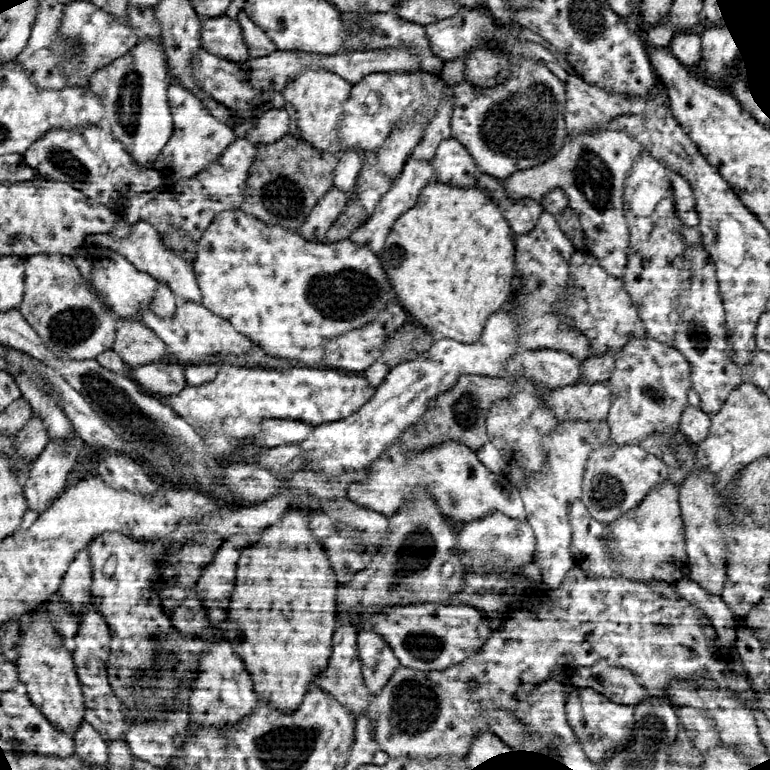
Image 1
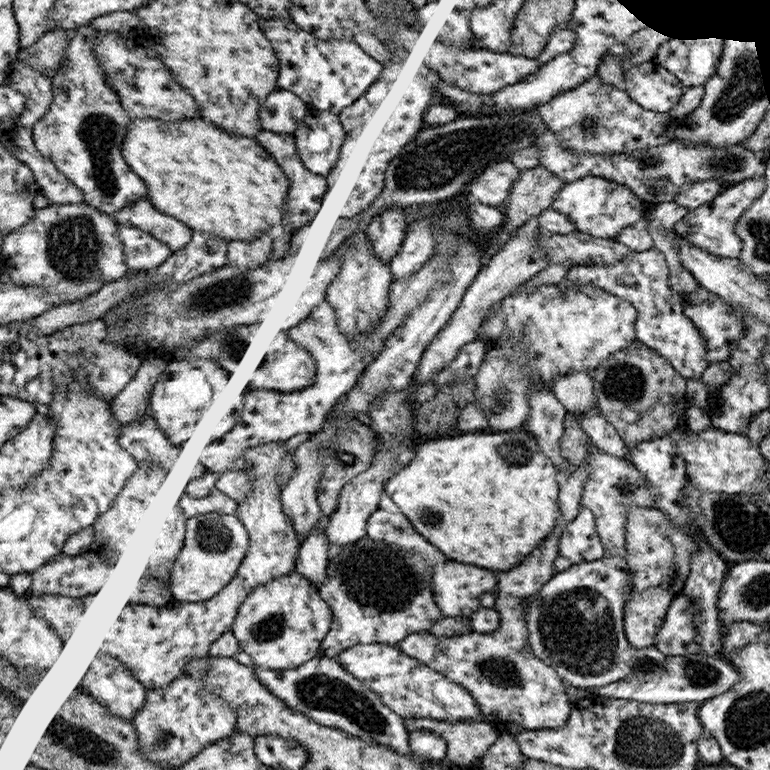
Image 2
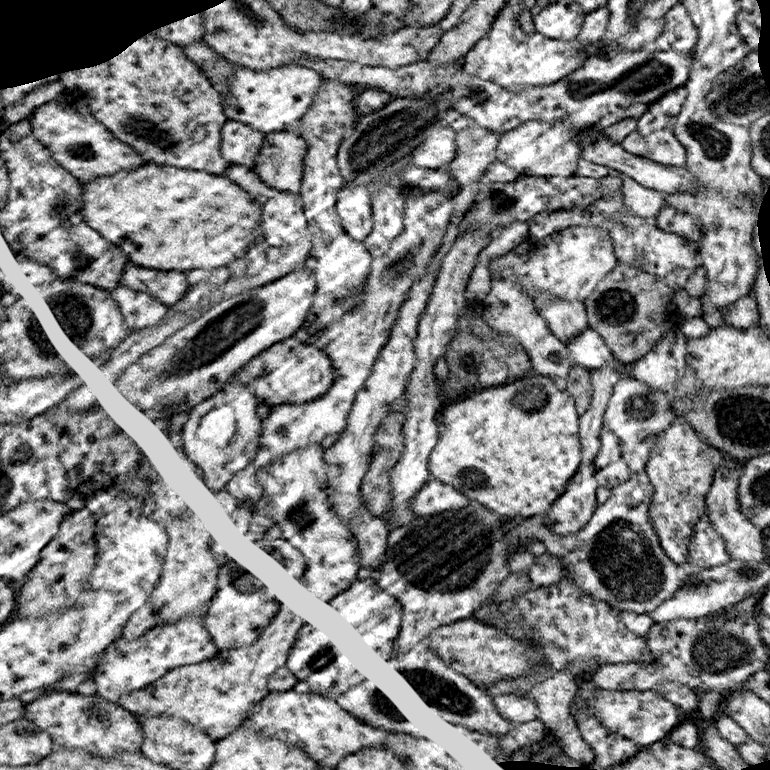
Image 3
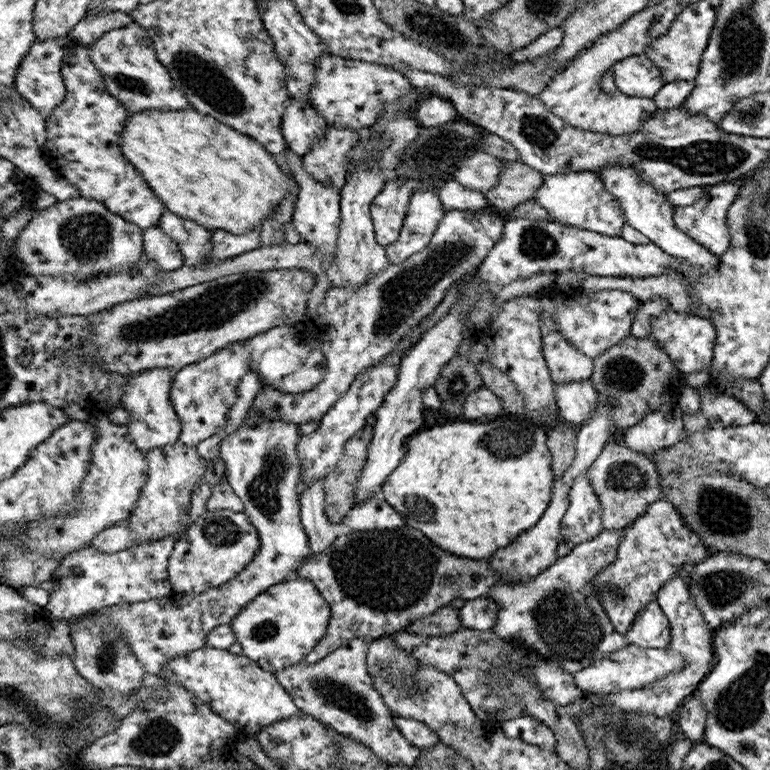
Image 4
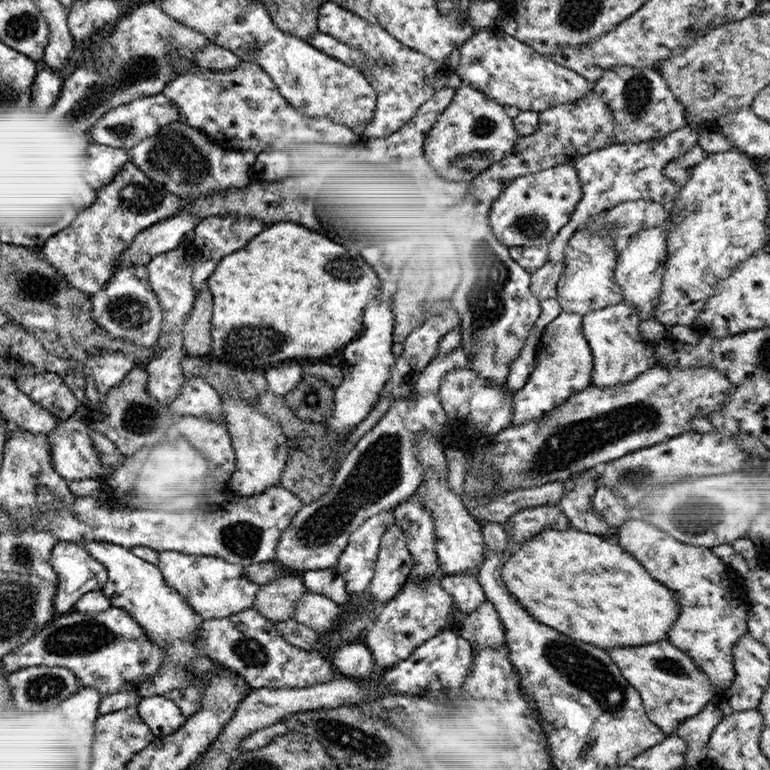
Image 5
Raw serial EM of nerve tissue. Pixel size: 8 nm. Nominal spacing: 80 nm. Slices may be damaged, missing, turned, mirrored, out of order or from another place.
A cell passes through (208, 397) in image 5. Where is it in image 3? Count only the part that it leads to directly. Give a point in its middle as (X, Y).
(588, 349)

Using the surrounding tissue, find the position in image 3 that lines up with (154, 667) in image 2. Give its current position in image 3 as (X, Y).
(212, 722)

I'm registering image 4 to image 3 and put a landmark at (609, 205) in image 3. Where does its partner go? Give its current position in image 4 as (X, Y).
(637, 273)

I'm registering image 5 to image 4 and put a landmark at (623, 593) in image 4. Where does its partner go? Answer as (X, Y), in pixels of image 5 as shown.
(130, 198)

